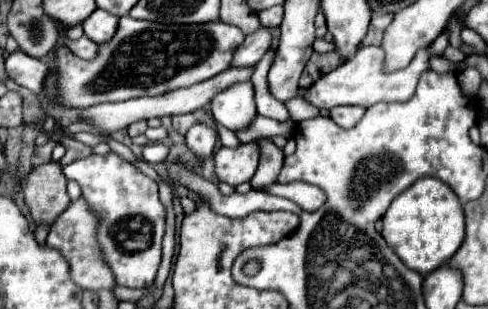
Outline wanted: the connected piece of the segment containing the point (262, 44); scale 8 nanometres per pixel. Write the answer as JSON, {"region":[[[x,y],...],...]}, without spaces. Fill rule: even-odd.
{"region":[[[259,28],[257,32],[249,34],[245,42],[237,48],[237,54],[233,56],[231,66],[237,66],[237,68],[255,66],[261,60],[261,56],[267,52],[269,46],[271,46],[271,30]]]}

